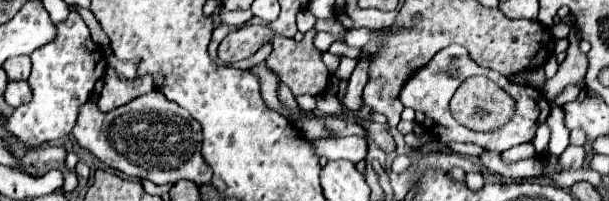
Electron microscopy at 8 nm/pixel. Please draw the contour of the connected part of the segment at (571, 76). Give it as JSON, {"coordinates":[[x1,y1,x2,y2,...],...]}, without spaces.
{"coordinates":[[571,29,568,35,569,47,566,59,560,65,558,73,550,81,546,81,546,85,544,85,544,95,548,101,552,101,558,93,562,93,562,89,566,85,580,85,580,81,584,79,586,69,588,69,588,59,586,59,586,54,579,49,581,39,580,32]]}

